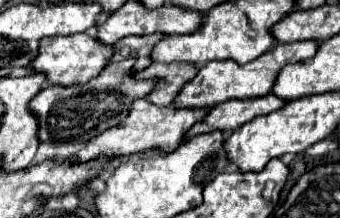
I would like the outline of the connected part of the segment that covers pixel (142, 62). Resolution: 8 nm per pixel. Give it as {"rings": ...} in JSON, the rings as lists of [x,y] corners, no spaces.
{"rings":[[[152,34],[152,36],[130,36],[130,38],[122,38],[118,44],[114,44],[114,56],[112,62],[124,60],[124,58],[136,58],[134,70],[144,70],[150,64],[150,50],[156,46],[156,42],[160,42],[164,38],[164,34]]]}

